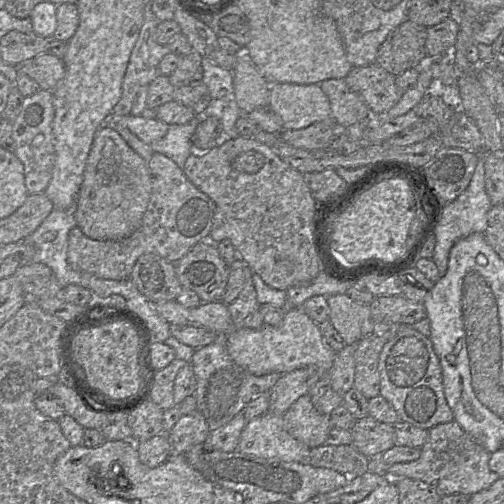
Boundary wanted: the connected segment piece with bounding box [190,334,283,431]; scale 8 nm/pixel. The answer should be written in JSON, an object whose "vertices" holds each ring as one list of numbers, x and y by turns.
{"vertices":[[225,334,216,335,213,343,195,349,190,365,196,378,197,411,205,418,210,431,230,422,252,399,270,391,283,375,273,372,256,376,237,365,228,354]]}

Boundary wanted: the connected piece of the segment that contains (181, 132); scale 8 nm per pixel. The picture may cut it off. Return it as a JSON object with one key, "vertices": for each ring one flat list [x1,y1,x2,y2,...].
{"vertices":[[200,117,185,124,171,124,167,134,159,141,150,144,154,153,160,153,173,160,182,170,187,158,194,150,193,137]]}

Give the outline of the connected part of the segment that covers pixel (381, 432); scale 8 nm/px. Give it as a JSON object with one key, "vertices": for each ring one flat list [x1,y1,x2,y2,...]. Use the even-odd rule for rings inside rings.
{"vertices":[[369,415,356,420,350,431,352,445,369,459,379,459,396,443,394,425,379,422]]}

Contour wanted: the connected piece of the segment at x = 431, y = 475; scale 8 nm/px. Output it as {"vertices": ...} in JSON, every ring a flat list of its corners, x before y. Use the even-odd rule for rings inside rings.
{"vertices":[[452,421,439,424,428,431,418,459,386,466,383,473,391,479,410,478,426,482,434,486,441,497,452,494,471,497,490,487,500,477,489,468,490,456,490,452,466,433,456,421]]}

